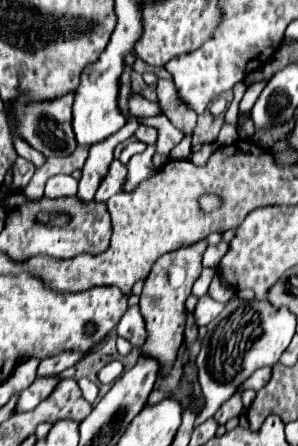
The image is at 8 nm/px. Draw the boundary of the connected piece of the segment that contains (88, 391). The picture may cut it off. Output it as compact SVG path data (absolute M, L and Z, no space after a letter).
M81 378L81 380L79 380L79 388L81 388L83 398L85 398L87 402L95 402L95 398L97 398L97 394L99 394L99 388L97 388L95 382L91 382L91 380L87 380L87 378Z

